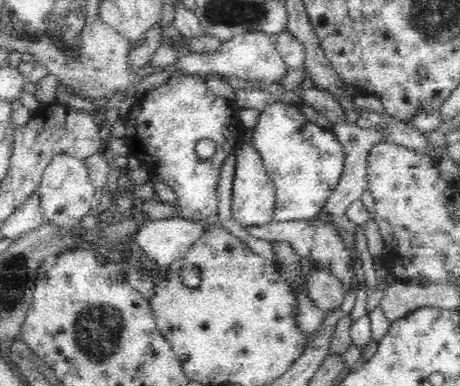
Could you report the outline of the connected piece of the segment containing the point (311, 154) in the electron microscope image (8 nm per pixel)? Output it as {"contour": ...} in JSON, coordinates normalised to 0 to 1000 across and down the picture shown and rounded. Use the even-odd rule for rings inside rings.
{"contour":[[[598,264],[565,288],[550,332],[546,373],[565,396],[574,435],[600,487],[596,573],[604,575],[689,562],[704,544],[722,497],[730,492],[750,433],[750,383],[733,363],[733,352],[717,332],[691,329],[672,316],[652,277],[654,272],[643,277],[617,264]]]}

